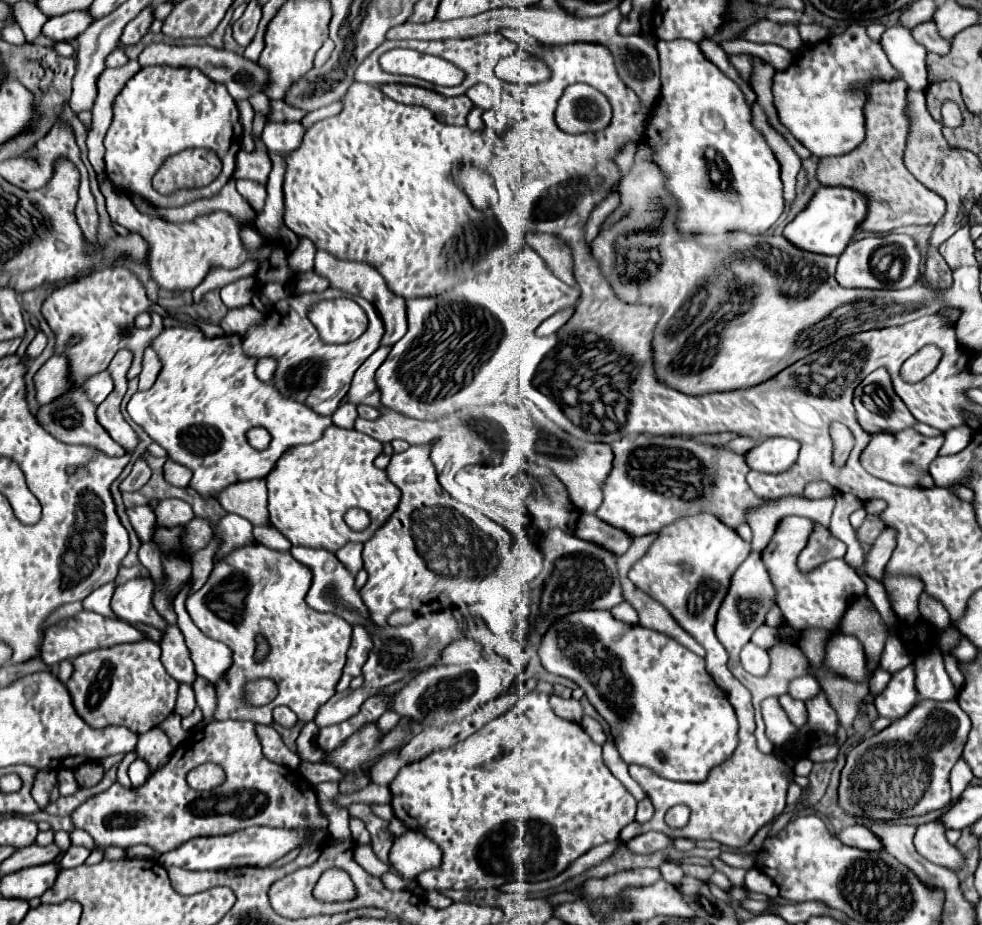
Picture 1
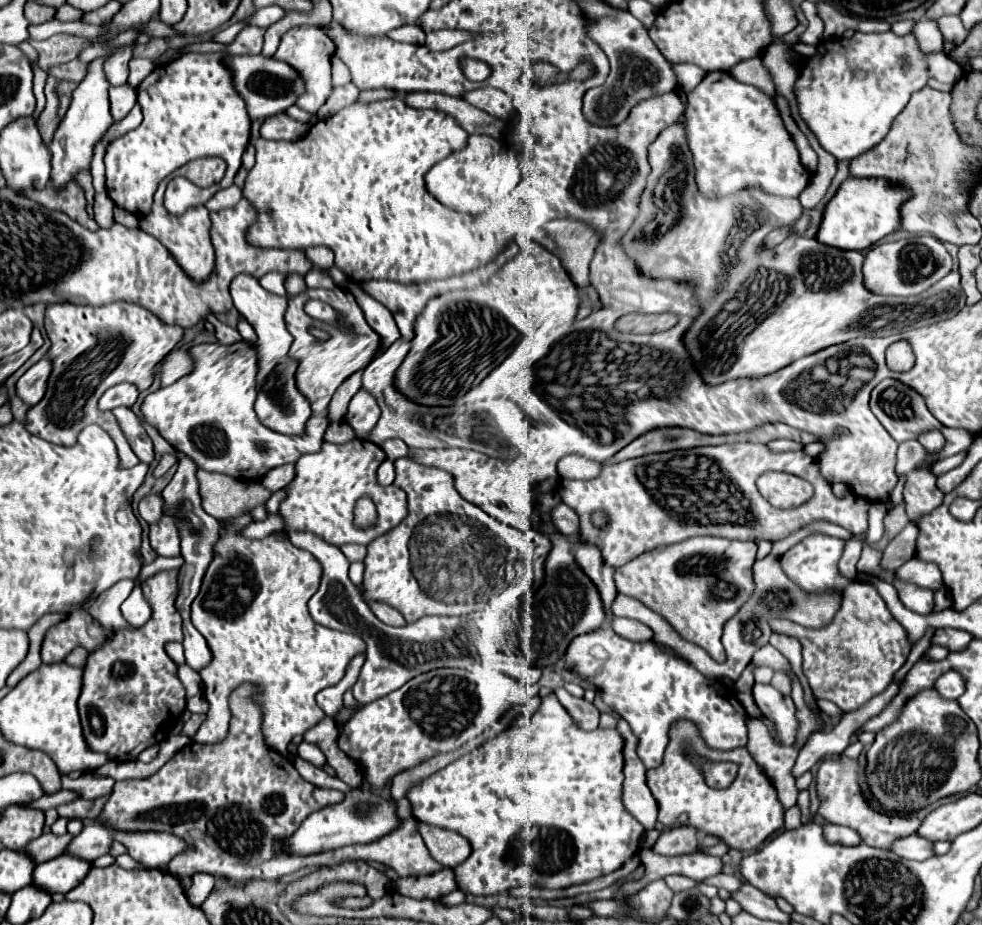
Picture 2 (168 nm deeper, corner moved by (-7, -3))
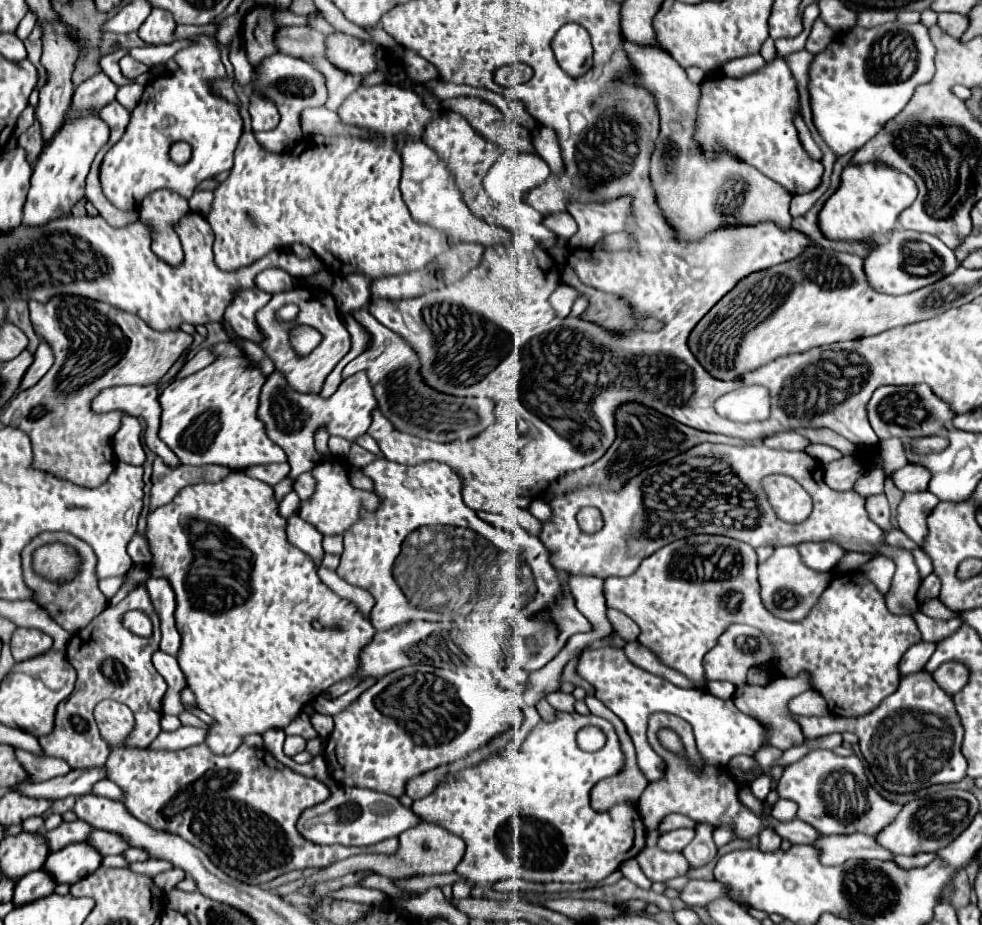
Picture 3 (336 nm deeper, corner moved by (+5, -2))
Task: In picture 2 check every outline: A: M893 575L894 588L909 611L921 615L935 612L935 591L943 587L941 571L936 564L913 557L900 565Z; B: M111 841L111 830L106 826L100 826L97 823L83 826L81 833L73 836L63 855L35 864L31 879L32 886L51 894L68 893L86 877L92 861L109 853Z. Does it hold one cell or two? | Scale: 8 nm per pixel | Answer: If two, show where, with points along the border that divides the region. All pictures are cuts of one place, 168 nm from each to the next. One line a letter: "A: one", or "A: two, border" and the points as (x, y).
A: two, border (895, 580), (912, 583), (934, 591)
B: two, border (63, 854), (66, 853), (91, 861)

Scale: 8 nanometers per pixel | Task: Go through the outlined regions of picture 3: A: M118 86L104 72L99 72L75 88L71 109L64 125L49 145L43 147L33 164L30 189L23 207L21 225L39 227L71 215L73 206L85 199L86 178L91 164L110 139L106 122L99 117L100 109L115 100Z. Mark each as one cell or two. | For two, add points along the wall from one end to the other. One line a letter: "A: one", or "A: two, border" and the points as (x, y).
A: two, border (68, 114), (72, 119), (81, 116), (98, 117)

